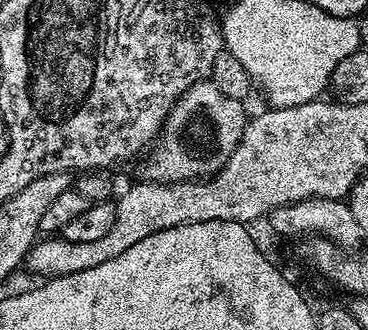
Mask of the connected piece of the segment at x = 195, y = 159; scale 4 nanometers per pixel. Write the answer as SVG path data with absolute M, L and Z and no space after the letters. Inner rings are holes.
M212 79L191 85L169 111L165 125L157 135L153 157L141 168L140 179L151 184L178 184L213 176L235 154L247 123L246 105L227 98L213 85Z

